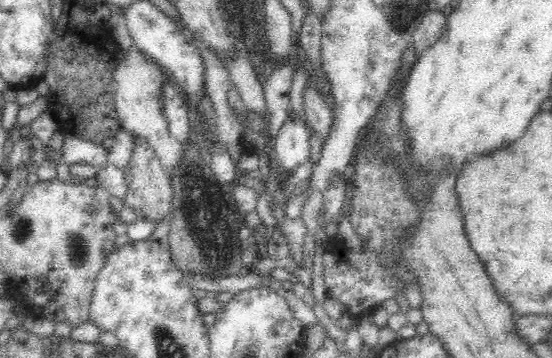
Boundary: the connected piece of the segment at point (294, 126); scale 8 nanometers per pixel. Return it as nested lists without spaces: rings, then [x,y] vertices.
[[[289,113],[273,140],[275,154],[286,171],[295,170],[310,159],[311,135],[314,129],[301,113]]]

